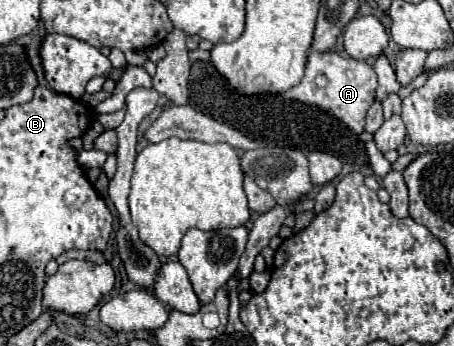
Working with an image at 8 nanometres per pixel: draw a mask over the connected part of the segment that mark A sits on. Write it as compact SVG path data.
M310 52L306 74L302 82L290 88L284 96L288 100L298 100L302 104L310 104L310 106L328 110L332 116L342 120L354 134L362 134L366 112L374 102L376 86L378 86L378 78L376 78L374 68L368 62L344 58L336 52Z

